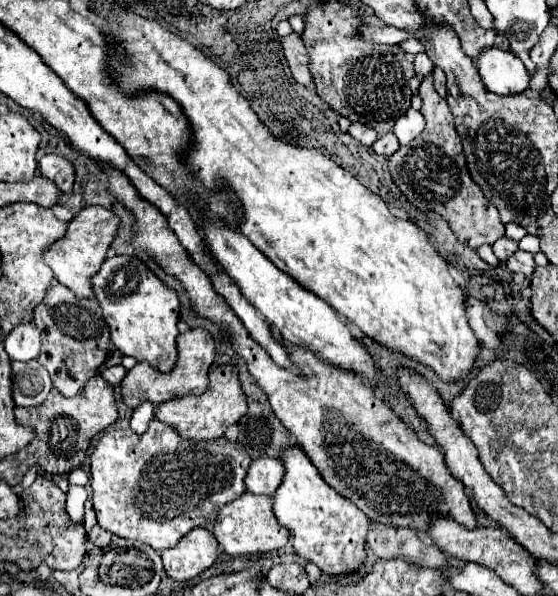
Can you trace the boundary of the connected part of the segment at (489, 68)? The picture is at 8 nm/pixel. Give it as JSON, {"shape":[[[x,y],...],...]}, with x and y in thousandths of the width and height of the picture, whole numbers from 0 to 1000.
{"shape":[[[878,79],[857,96],[853,109],[871,146],[892,159],[921,159],[946,149],[950,122],[921,89]]]}

